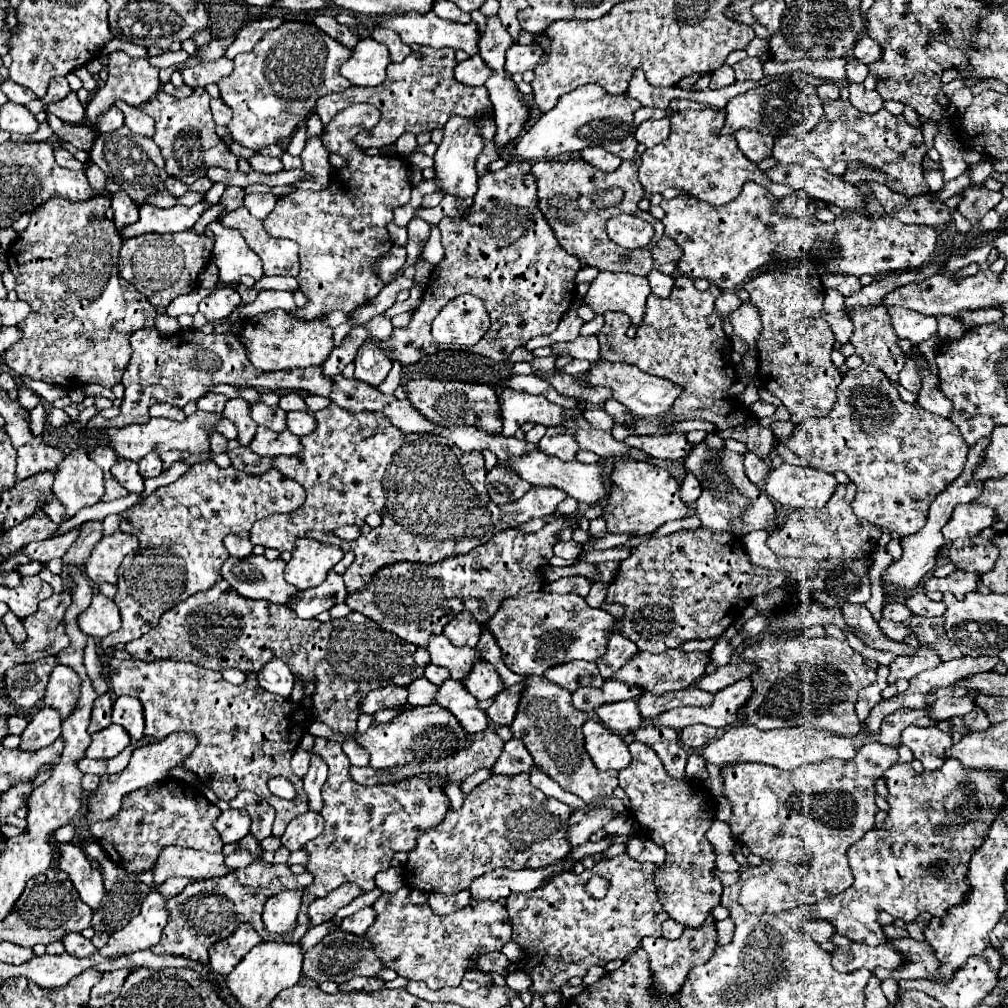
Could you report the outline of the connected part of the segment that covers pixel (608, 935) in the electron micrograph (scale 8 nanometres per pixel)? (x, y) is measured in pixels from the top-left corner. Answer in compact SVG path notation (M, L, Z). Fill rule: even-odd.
M623 853L611 861L597 863L581 875L565 871L553 877L545 889L539 887L533 893L513 893L513 897L507 897L505 909L513 923L513 941L521 945L525 971L533 977L531 993L559 991L571 977L585 977L593 965L607 965L613 959L629 957L643 937L659 937L661 923L669 915L657 899L653 875L655 865L641 865ZM595 875L609 881L603 899L593 899L585 891L587 881Z

